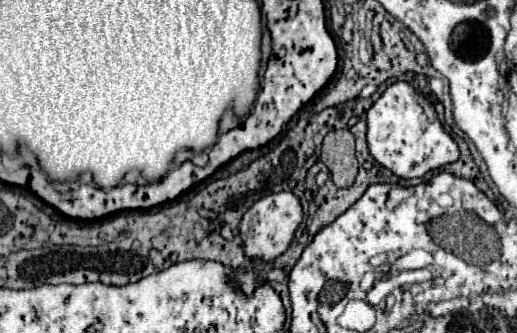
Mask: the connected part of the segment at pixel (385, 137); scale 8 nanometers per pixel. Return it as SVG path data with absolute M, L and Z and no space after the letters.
M397 81L389 85L367 111L367 143L373 159L401 179L423 177L433 169L455 163L459 159L459 147L451 135L445 133L436 114L428 117L433 110L433 103L409 83Z

